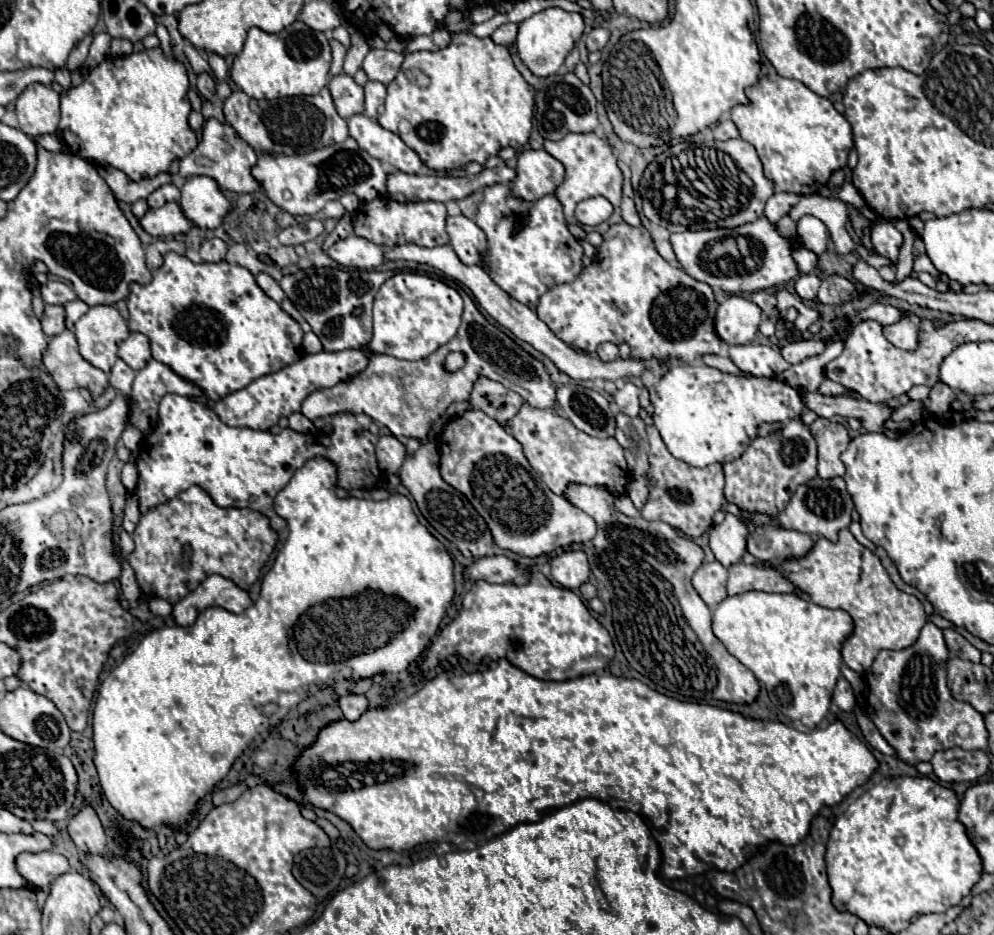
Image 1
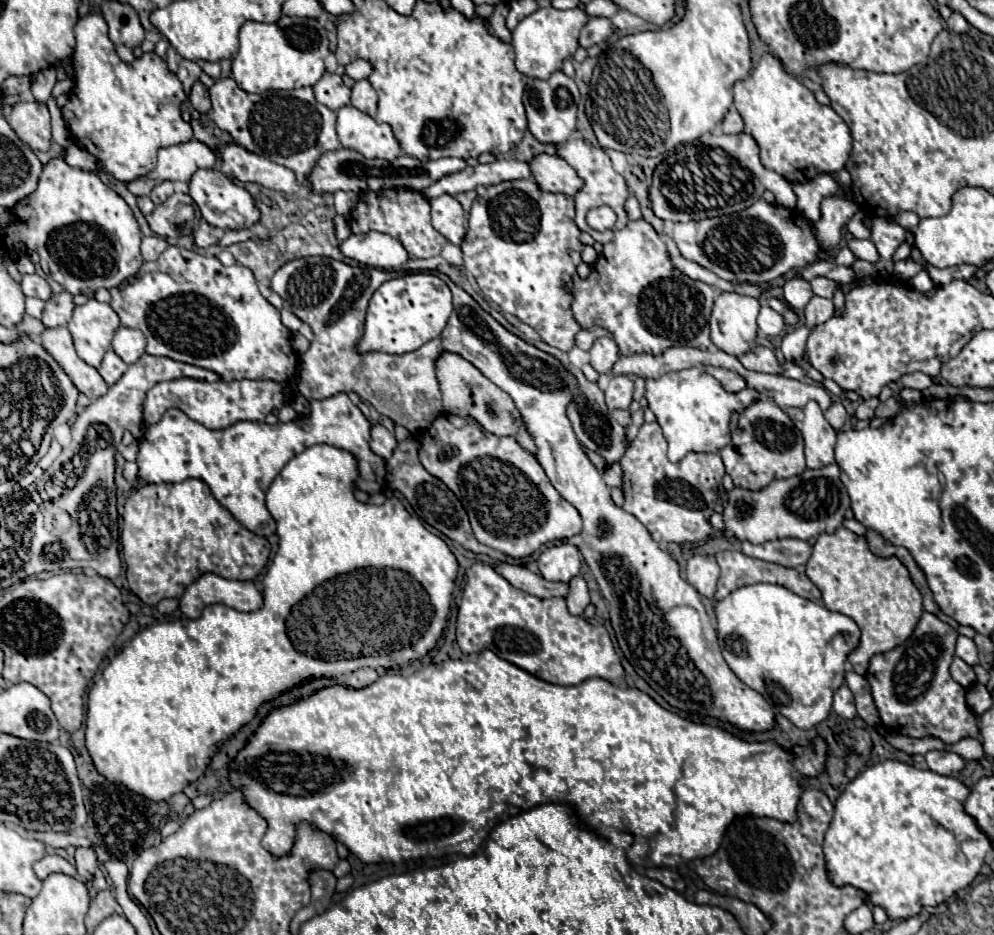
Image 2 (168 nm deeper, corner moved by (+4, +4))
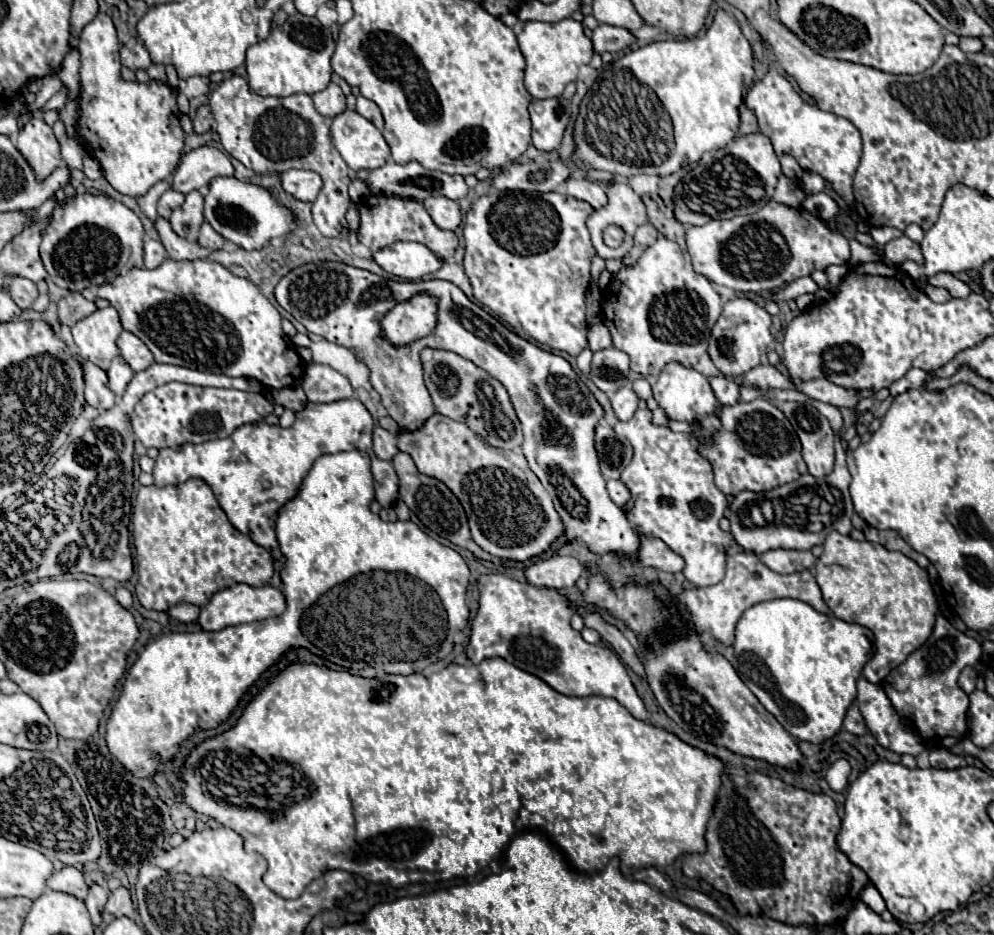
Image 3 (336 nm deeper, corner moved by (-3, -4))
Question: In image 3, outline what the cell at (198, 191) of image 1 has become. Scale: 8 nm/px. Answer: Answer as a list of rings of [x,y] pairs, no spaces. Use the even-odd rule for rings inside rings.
[[[217,176],[209,184],[209,194],[205,196],[205,220],[227,240],[239,244],[245,250],[259,250],[269,240],[289,234],[297,228],[295,214],[279,204],[267,188],[241,182],[235,176]]]

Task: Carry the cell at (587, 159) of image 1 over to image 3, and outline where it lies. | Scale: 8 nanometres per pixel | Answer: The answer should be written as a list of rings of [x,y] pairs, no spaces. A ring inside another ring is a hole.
[[[615,182],[607,186],[607,196],[609,196],[609,204],[601,210],[595,210],[595,214],[589,216],[587,220],[587,228],[591,232],[591,240],[593,246],[597,250],[597,254],[603,260],[621,260],[633,246],[633,236],[635,230],[649,222],[647,212],[645,212],[645,204],[641,200],[639,194],[635,194],[625,182]],[[607,226],[619,226],[625,234],[623,244],[619,248],[609,248],[603,242],[603,230]]]

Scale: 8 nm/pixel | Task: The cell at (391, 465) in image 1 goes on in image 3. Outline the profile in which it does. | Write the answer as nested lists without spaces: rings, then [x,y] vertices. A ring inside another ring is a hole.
[[[377,426],[377,428],[373,430],[373,452],[375,452],[375,456],[381,458],[381,460],[391,460],[391,458],[399,452],[395,436],[393,436],[391,432],[383,430],[381,426]]]

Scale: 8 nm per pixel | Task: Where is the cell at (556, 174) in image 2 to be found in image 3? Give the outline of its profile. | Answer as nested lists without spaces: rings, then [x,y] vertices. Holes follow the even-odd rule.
[[[569,178],[567,180],[567,194],[569,196],[575,196],[579,200],[585,200],[589,202],[595,210],[597,208],[603,208],[607,204],[607,194],[605,194],[605,188],[597,182],[591,182],[591,180],[573,180]]]

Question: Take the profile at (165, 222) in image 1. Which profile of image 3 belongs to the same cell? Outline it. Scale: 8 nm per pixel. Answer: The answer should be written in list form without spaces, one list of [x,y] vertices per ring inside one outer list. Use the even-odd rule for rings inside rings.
[[[193,190],[187,194],[185,204],[173,212],[171,226],[179,236],[193,242],[197,240],[201,224],[203,224],[203,196],[197,190]]]

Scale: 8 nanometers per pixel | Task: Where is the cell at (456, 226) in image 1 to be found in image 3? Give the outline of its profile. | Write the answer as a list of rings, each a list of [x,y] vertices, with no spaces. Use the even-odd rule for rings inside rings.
[[[429,196],[423,200],[423,206],[433,222],[443,230],[455,230],[461,224],[461,210],[455,200],[447,200],[445,196]]]

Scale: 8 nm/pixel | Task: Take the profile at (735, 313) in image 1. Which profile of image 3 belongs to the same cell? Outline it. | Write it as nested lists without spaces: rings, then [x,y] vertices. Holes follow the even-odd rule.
[[[741,296],[741,298],[729,300],[723,306],[719,320],[711,328],[709,356],[723,376],[741,376],[765,362],[765,354],[769,352],[771,342],[773,342],[771,316],[753,300]]]

